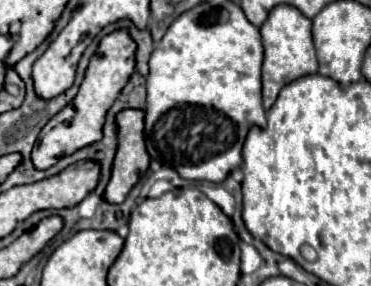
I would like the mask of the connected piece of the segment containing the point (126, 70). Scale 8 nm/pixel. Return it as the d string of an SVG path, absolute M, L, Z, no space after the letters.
M126 28L116 30L102 38L96 54L90 60L90 66L86 70L84 82L80 84L80 90L76 98L62 108L40 132L40 138L32 150L32 162L38 170L54 166L62 156L74 154L76 150L94 144L102 138L102 128L106 120L106 112L126 86L128 78L132 76L136 68L136 42L132 40L130 32Z

